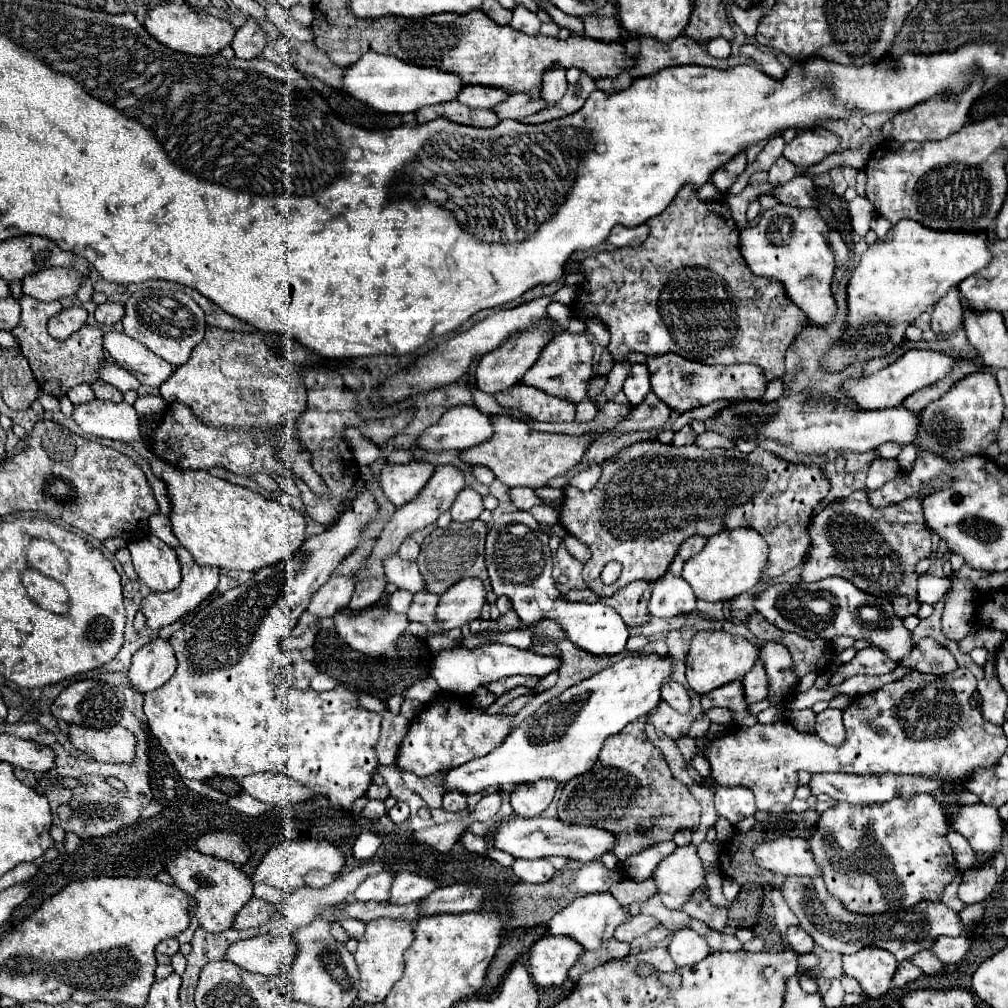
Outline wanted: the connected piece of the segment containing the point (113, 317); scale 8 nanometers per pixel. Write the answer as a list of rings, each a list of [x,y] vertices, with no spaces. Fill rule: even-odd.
[[[105,302],[105,304],[99,304],[97,310],[95,310],[95,320],[99,326],[103,328],[111,328],[115,326],[121,318],[123,318],[125,310],[121,304],[113,304],[113,302]]]

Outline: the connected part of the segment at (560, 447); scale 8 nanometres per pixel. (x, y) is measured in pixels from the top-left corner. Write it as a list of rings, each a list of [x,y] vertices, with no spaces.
[[[495,416],[495,436],[487,440],[487,444],[479,444],[475,448],[463,450],[463,460],[469,464],[481,464],[493,470],[493,474],[507,486],[527,486],[527,488],[543,488],[551,478],[563,476],[571,472],[577,464],[581,464],[583,454],[593,444],[593,436],[565,436],[565,434],[549,434],[529,430],[525,422],[511,416]]]

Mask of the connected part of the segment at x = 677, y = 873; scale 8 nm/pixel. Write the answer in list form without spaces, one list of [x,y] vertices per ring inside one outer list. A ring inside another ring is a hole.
[[[687,844],[665,856],[653,872],[653,882],[661,902],[671,910],[679,910],[695,888],[705,886],[703,866],[695,846]]]

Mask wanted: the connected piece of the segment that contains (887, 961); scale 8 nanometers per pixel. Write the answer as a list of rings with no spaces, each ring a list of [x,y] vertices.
[[[863,948],[851,956],[843,956],[843,970],[861,984],[863,994],[869,998],[887,994],[897,966],[897,958],[881,948]]]

